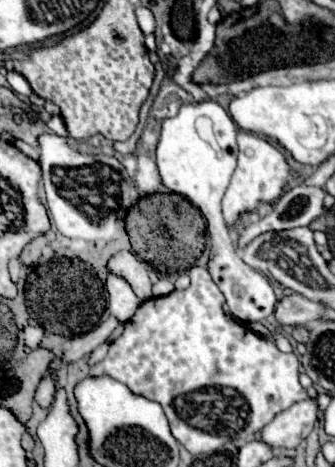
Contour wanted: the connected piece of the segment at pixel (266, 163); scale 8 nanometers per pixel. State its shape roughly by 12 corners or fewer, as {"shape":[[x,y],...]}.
{"shape":[[237,136],[223,196],[231,232],[245,210],[275,202],[295,176],[267,138]]}

